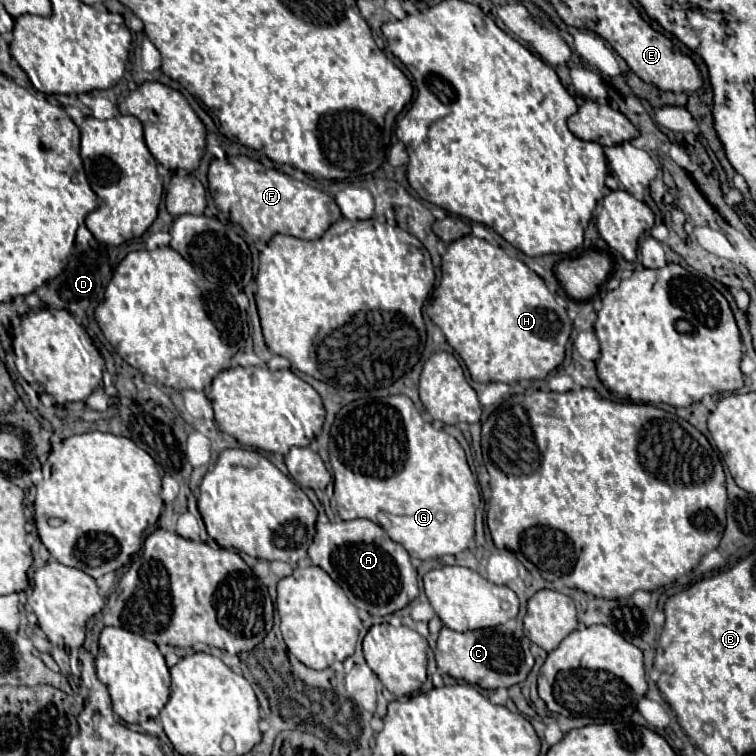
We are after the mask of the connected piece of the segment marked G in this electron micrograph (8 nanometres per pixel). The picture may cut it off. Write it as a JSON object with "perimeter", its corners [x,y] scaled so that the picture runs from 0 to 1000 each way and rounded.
{"perimeter":[[[540,524],[458,534],[437,569],[437,614],[450,685],[487,685],[503,693],[545,738],[608,733],[627,712],[627,680],[636,655],[616,601],[601,577],[563,558]]]}

